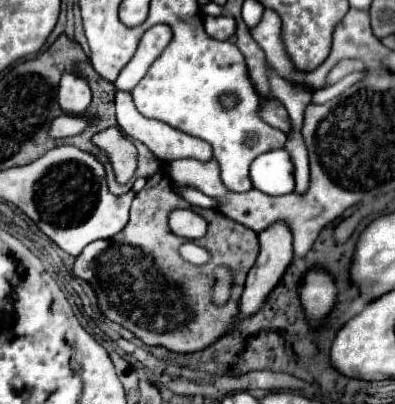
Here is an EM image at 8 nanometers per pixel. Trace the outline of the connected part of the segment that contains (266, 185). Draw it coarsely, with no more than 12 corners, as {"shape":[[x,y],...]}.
{"shape":[[284,148],[250,166],[254,188],[270,196],[294,190],[294,166]]}

